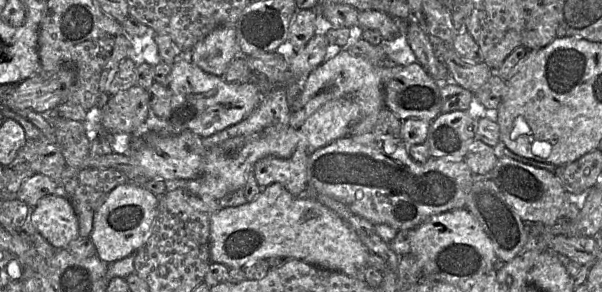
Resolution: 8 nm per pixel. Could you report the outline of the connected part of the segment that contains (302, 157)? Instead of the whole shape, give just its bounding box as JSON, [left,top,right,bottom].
[253,149,308,196]

